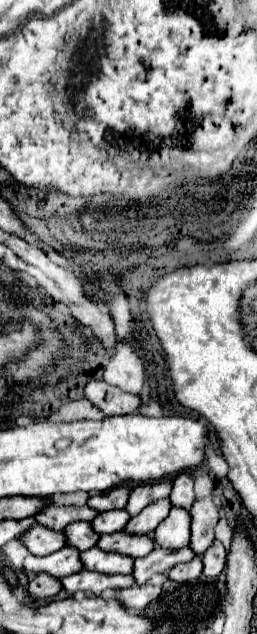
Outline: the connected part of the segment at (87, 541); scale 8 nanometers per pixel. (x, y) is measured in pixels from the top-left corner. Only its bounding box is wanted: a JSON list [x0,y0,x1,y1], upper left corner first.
[64,522,100,552]

